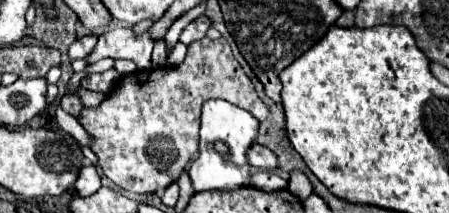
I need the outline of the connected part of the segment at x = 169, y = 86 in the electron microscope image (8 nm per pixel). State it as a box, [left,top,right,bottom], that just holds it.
[78,38,268,196]

